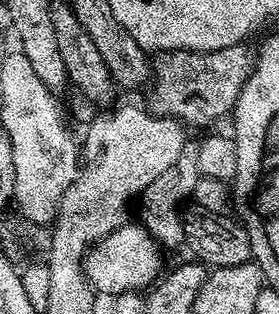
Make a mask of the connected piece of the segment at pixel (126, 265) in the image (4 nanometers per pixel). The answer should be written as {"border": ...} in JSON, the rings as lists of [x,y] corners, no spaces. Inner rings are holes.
{"border":[[[129,220],[89,249],[84,260],[84,273],[92,283],[93,291],[100,293],[101,290],[113,296],[140,292],[143,286],[151,287],[161,277],[160,253],[162,247],[147,227],[139,221]]]}

